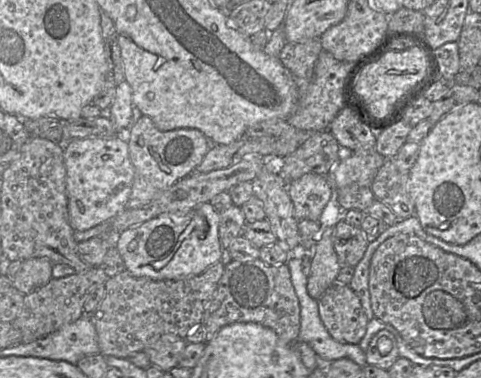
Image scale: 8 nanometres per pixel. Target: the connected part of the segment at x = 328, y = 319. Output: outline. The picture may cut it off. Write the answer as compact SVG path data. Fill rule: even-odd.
M334 282L318 299L318 311L322 323L334 340L359 345L369 319L359 297L349 285Z

